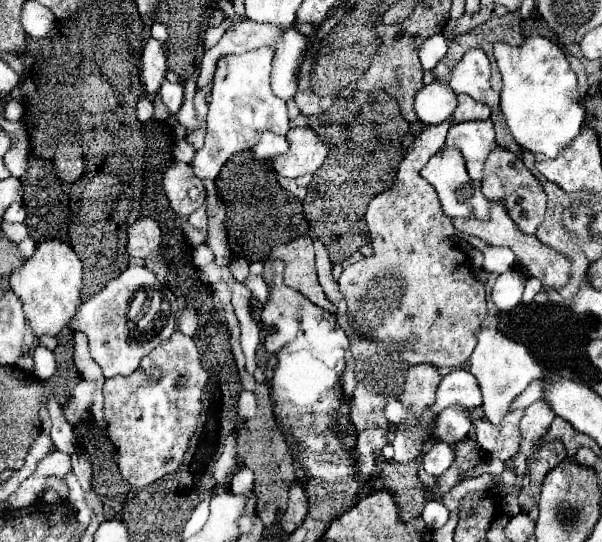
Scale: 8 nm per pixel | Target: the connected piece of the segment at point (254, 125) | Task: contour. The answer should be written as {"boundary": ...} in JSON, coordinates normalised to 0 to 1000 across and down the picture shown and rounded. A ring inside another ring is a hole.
{"boundary":[[[429,89],[419,96],[372,103],[362,114],[352,185],[346,203],[346,247],[359,247],[359,292],[385,288],[399,277],[415,277],[425,266],[425,251],[439,240],[475,251],[482,221],[475,210],[475,188],[458,181],[449,166],[452,133],[452,89]]]}

